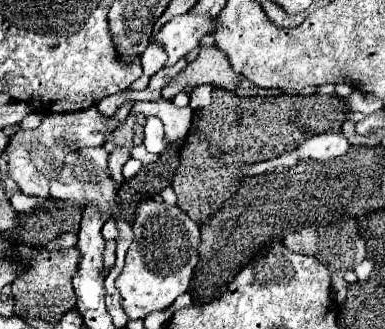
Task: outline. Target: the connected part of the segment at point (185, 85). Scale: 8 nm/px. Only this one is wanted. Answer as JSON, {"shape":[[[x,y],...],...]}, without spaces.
{"shape":[[[209,46],[209,48],[201,48],[199,56],[183,72],[179,72],[163,86],[161,96],[171,100],[179,92],[191,90],[203,84],[211,84],[215,88],[223,88],[223,90],[229,90],[235,94],[247,94],[247,96],[267,94],[267,90],[253,86],[245,76],[239,76],[237,72],[233,72],[231,64],[227,64],[227,56],[223,56],[223,52],[219,52],[217,46]]]}

